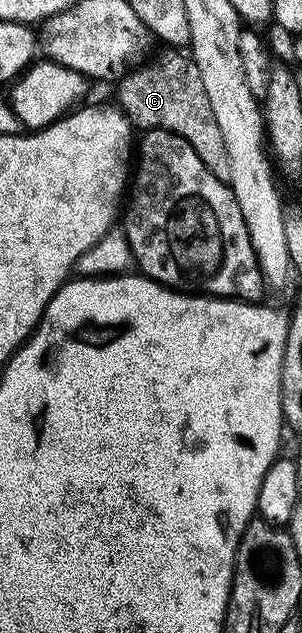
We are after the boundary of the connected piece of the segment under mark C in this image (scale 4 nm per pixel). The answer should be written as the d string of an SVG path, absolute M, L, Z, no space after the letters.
M165 51L158 61L153 61L150 65L145 65L142 69L134 68L121 77L116 86L116 104L122 113L129 118L130 126L138 130L146 129L166 129L191 143L195 147L195 155L207 163L207 167L215 176L224 182L228 182L231 175L231 159L227 156L227 143L223 143L223 131L219 131L219 123L215 123L215 111L211 111L211 99L207 99L207 91L203 87L203 80L199 75L199 68L188 56L185 57L181 51Z

